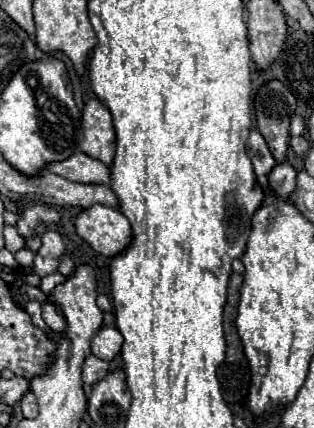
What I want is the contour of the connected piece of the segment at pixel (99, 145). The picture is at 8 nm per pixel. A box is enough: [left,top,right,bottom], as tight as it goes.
[80,98,116,164]

